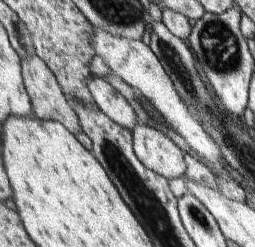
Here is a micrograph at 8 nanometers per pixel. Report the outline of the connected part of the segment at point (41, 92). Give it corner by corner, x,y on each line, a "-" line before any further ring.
37,55
22,59
24,85
31,96
34,116
64,123
73,134
82,132
80,117
64,94
60,81

